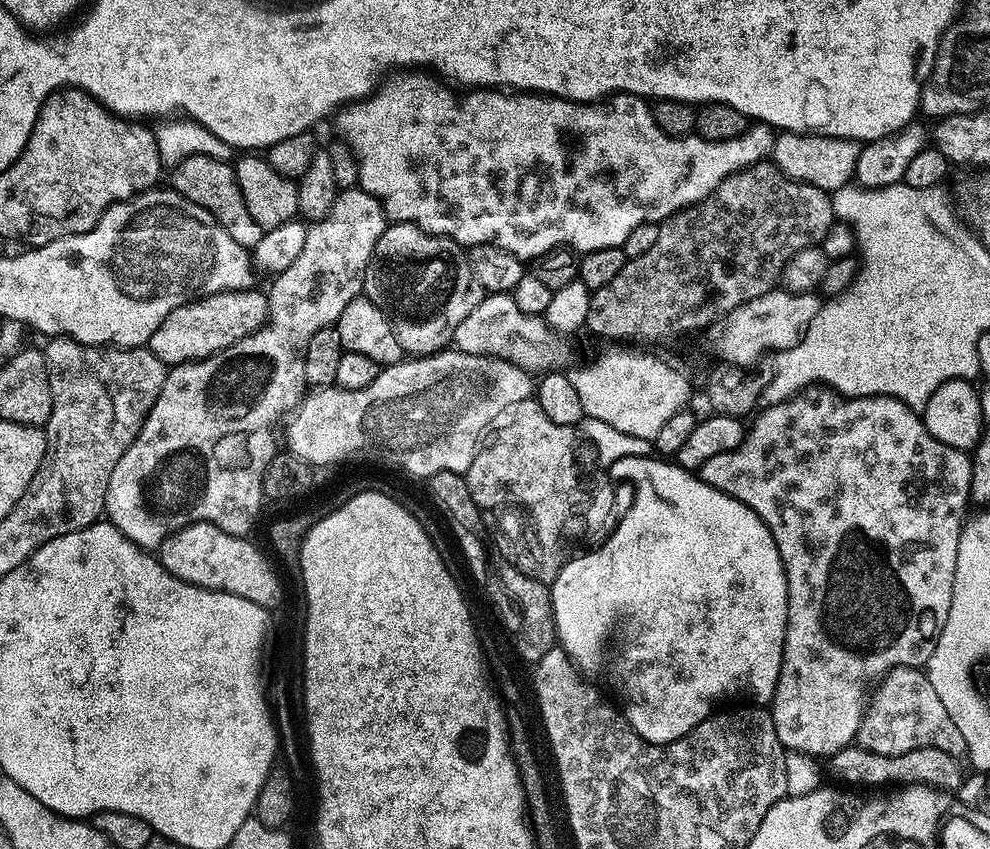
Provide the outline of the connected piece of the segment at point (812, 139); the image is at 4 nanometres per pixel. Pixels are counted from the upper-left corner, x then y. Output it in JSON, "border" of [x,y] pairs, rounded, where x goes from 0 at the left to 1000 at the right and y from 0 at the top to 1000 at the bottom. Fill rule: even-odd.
{"border":[[[789,154],[782,167],[778,188],[798,210],[821,217],[839,229],[862,216],[869,176],[870,171],[864,165],[852,165],[845,160],[829,160],[815,155]]]}

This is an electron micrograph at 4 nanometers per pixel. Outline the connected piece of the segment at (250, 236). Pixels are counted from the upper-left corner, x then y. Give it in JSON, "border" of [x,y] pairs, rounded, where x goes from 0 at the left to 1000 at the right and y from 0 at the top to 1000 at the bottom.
{"border":[[[193,184],[183,193],[177,194],[173,203],[173,220],[177,221],[180,229],[192,233],[196,243],[204,243],[204,247],[216,252],[224,271],[228,271],[228,276],[232,276],[232,280],[236,280],[240,290],[252,294],[261,290],[268,273],[265,266],[261,266],[261,261],[257,261],[253,247],[248,247],[248,238],[244,238],[244,224],[240,219],[238,199],[231,190],[211,184]]]}

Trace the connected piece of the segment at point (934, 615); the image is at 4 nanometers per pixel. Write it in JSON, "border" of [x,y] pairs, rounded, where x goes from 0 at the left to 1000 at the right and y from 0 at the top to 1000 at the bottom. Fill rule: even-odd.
{"border":[[[817,455],[797,471],[776,476],[773,482],[773,485],[768,483],[763,486],[759,496],[761,499],[755,501],[752,519],[747,524],[741,530],[733,530],[733,535],[717,539],[717,544],[705,552],[705,559],[717,572],[729,577],[729,582],[739,584],[762,601],[786,643],[796,687],[796,741],[792,753],[790,789],[778,826],[782,860],[786,860],[786,869],[795,885],[839,893],[843,886],[858,880],[864,873],[879,807],[888,802],[901,787],[929,787],[936,783],[939,770],[943,770],[947,747],[956,733],[956,723],[960,723],[970,625],[974,623],[974,602],[980,598],[982,583],[982,539],[973,528],[947,521],[947,516],[935,506],[932,494],[922,482],[898,466],[851,466],[835,455]]]}

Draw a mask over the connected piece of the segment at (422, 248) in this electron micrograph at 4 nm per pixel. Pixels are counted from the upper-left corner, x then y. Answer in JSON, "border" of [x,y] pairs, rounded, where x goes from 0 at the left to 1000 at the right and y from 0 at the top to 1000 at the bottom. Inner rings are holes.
{"border":[[[393,263],[370,313],[367,347],[392,371],[413,420],[435,419],[458,404],[463,384],[491,345],[475,323],[473,298],[454,278],[428,273],[420,264]]]}

